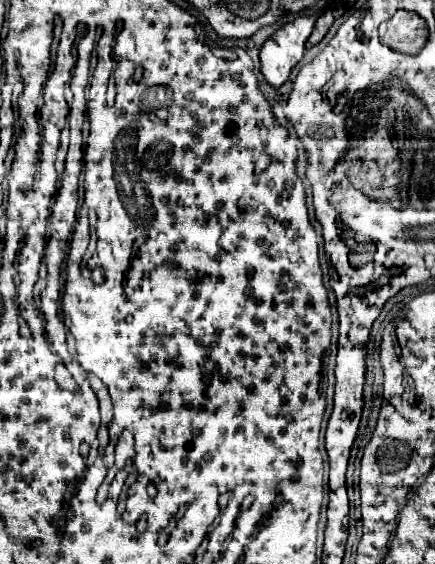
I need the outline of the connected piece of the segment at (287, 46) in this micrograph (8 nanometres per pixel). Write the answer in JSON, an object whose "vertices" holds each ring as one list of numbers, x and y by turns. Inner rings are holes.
{"vertices":[[302,15,286,25,282,25,260,49,260,71,266,81,280,87,292,67,304,57,304,43,314,29,316,17]]}

